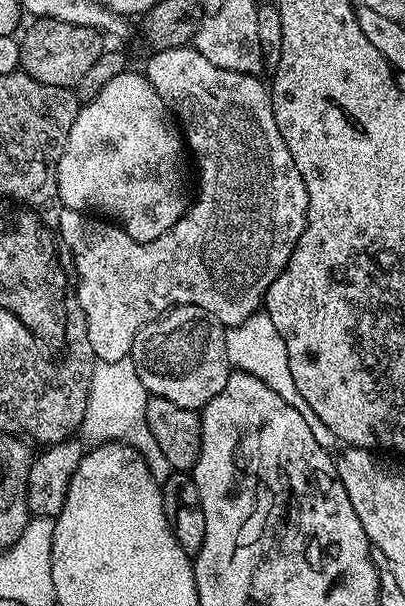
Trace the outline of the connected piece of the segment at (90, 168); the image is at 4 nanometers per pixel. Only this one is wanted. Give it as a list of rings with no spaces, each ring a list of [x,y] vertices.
[[[134,69],[122,71],[117,77],[113,77],[113,81],[109,81],[109,85],[105,85],[105,89],[101,89],[101,93],[96,99],[80,106],[77,121],[73,121],[73,129],[69,129],[69,141],[65,145],[65,153],[61,153],[61,161],[57,169],[59,202],[68,211],[88,211],[108,221],[114,221],[122,227],[125,233],[129,233],[129,237],[133,237],[133,241],[138,243],[153,241],[166,233],[170,227],[177,225],[177,221],[189,206],[188,196],[187,199],[183,196],[183,187],[179,184],[179,154],[182,151],[185,151],[185,143],[181,138],[180,128],[176,126],[172,116],[165,110],[163,98],[157,93],[157,89],[153,89],[153,85],[149,85],[146,74],[139,72],[138,75]]]

